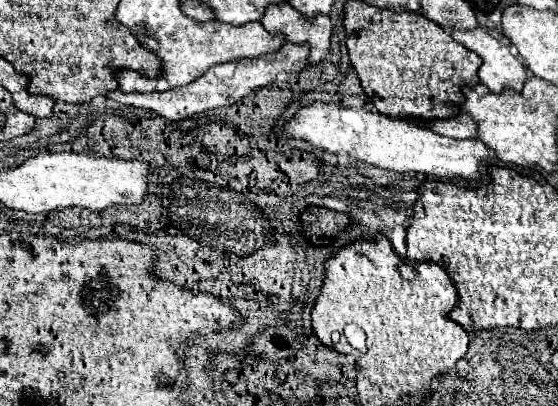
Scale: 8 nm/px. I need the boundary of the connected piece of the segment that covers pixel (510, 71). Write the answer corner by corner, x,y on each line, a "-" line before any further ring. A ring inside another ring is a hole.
480,28
450,30
450,36
482,58
478,78
480,84
484,84
490,92
500,94
504,88
512,88
516,92
522,90
524,82
528,80
526,68
516,56
512,56
504,42
496,40

